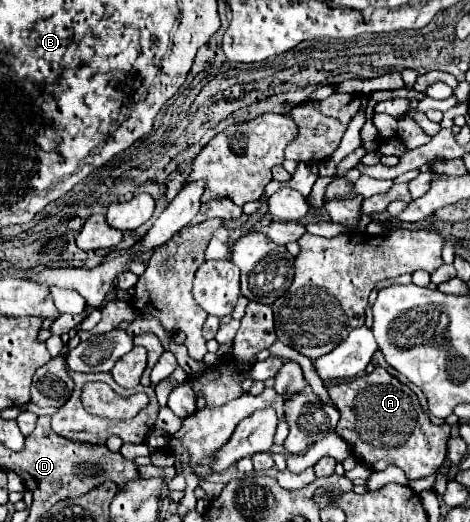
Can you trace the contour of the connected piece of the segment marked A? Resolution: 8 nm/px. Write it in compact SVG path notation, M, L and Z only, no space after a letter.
M375 367L369 375L359 375L345 383L327 383L325 387L329 399L341 411L341 421L335 429L337 435L349 445L355 459L371 471L397 465L405 471L407 479L421 479L433 475L445 461L445 441L451 427L447 423L431 423L415 393L383 367Z

